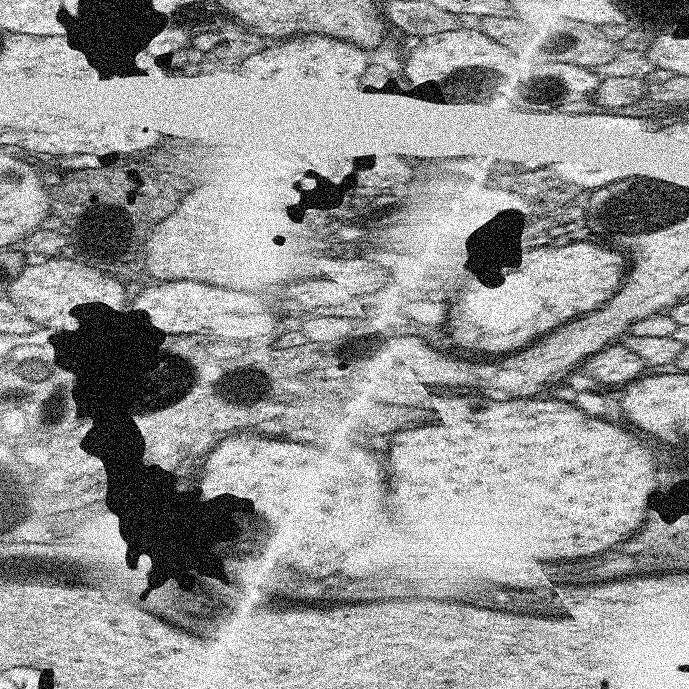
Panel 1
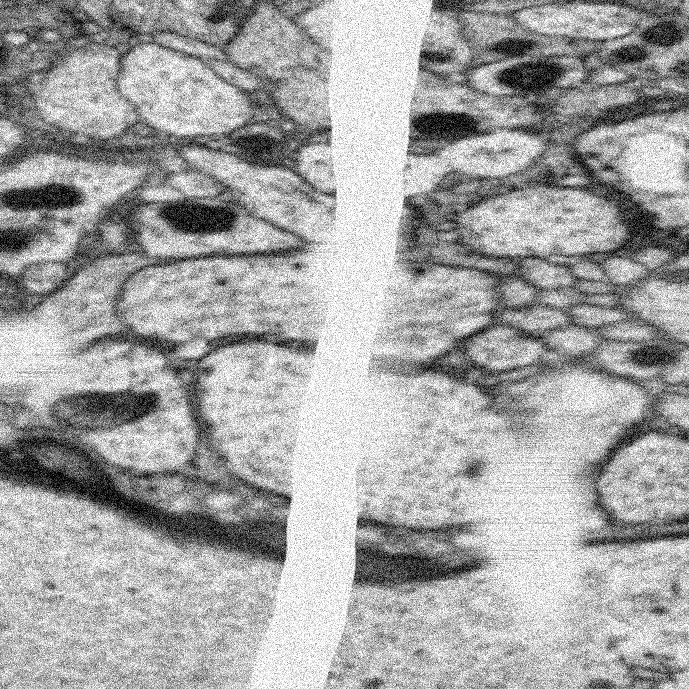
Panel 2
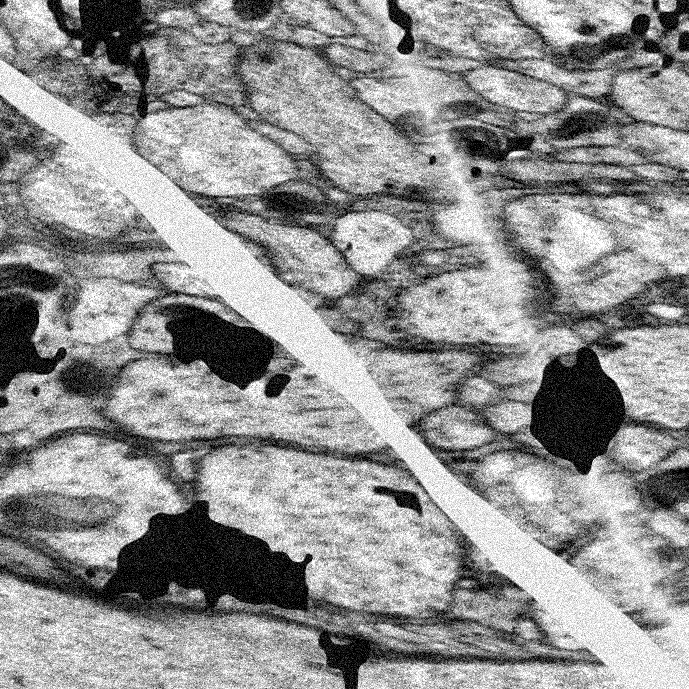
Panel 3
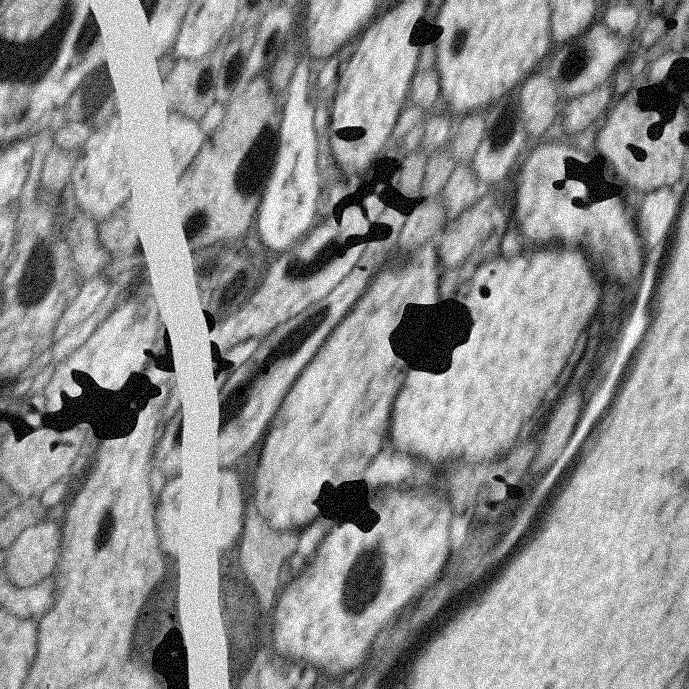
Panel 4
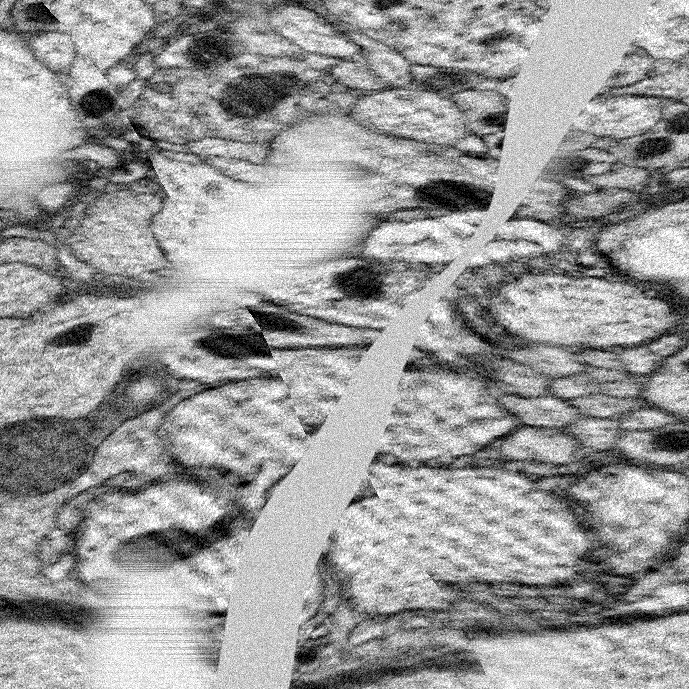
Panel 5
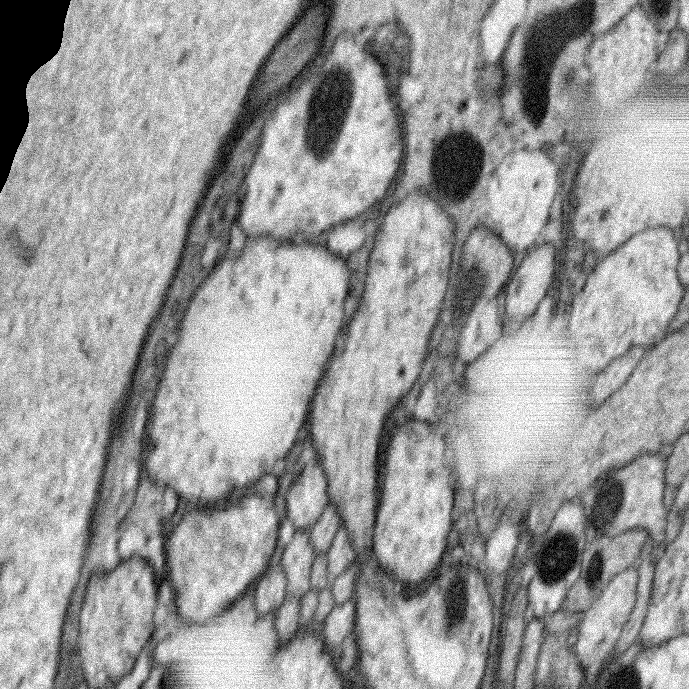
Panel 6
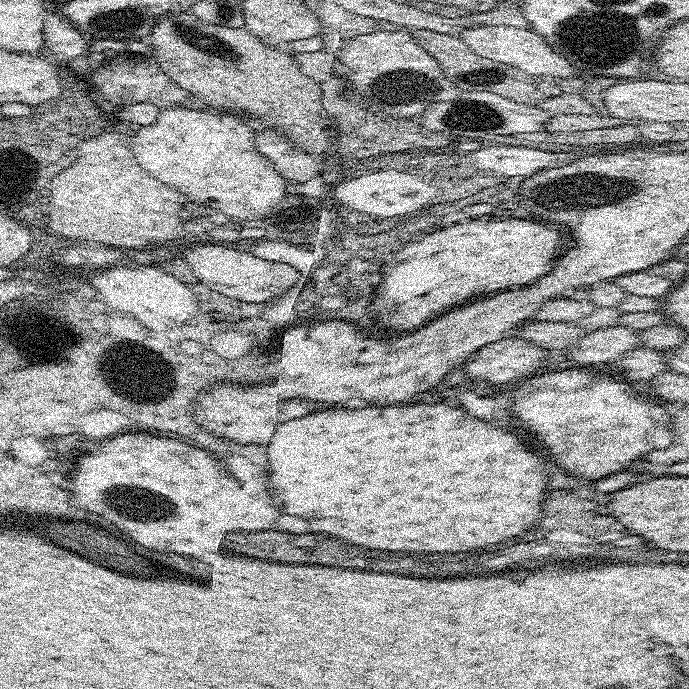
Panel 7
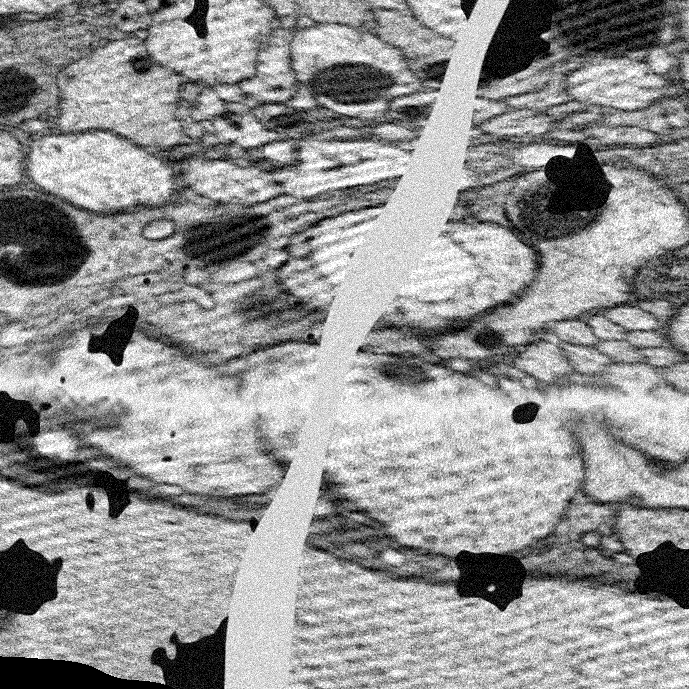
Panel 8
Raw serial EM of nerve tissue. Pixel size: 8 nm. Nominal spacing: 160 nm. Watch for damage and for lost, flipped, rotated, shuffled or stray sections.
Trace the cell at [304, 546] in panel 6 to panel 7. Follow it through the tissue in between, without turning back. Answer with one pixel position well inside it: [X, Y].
[608, 344]

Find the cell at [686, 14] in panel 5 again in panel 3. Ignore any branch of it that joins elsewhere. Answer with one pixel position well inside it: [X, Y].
[594, 6]

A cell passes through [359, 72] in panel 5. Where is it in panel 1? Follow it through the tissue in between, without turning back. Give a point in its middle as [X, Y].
[418, 18]

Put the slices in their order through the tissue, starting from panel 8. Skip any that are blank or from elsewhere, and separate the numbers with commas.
8, 1, 7, 6, 3, 2, 5, 4

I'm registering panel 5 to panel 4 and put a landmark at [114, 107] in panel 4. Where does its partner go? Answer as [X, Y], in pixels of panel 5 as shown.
[446, 97]

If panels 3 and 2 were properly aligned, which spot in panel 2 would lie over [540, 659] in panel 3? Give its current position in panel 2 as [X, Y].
[608, 543]

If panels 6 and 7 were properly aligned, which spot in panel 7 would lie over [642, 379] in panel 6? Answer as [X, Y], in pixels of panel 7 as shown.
[271, 129]

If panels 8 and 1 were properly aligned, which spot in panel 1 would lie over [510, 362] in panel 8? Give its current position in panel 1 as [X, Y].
[587, 375]

